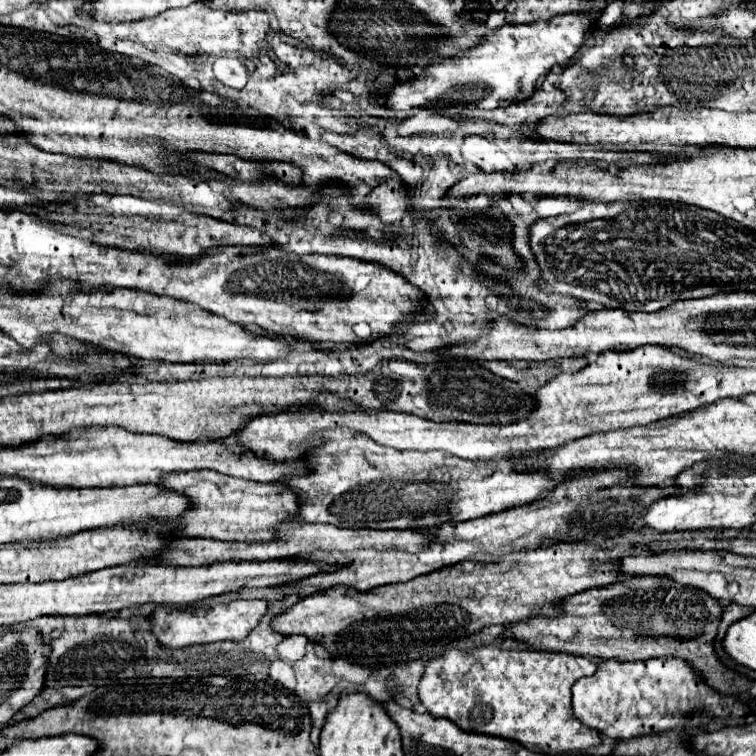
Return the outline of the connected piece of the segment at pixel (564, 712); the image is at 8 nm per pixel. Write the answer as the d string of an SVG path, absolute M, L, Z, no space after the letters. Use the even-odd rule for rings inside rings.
M483 645L469 651L454 647L446 650L441 657L435 657L425 665L425 673L418 685L418 698L433 717L445 717L467 733L505 737L523 743L535 753L589 753L601 745L599 733L577 721L571 709L573 683L593 675L597 669L591 659L553 651L509 651L499 645Z

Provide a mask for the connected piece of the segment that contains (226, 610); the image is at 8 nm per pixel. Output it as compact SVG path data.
M235 599L229 603L215 603L215 605L167 605L157 607L157 611L151 615L153 621L153 633L159 639L161 645L171 649L181 649L189 645L201 645L201 643L213 643L213 641L241 641L245 639L257 623L263 619L263 615L269 611L267 601L243 601Z

